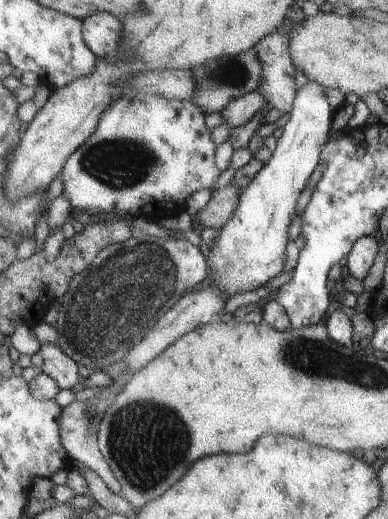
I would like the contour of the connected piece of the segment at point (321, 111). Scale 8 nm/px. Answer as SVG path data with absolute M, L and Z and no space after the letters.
M310 79L306 85L296 89L288 123L277 132L278 145L270 160L242 190L232 219L212 243L209 256L210 271L214 285L230 298L236 293L262 288L274 279L286 261L288 227L296 209L296 201L321 160L321 152L332 129L336 111L327 100L326 87Z

